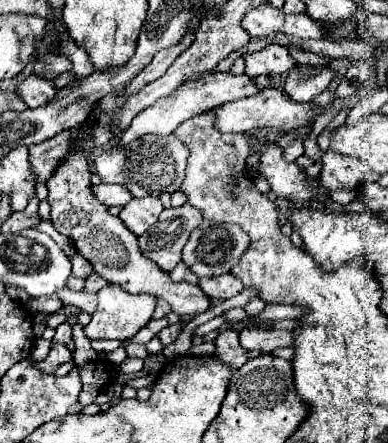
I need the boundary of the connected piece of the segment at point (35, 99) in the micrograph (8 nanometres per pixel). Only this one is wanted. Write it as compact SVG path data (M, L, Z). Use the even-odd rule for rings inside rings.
M24 77L16 85L16 95L28 105L28 107L40 107L46 105L56 93L56 87L52 81L44 81L42 77Z

